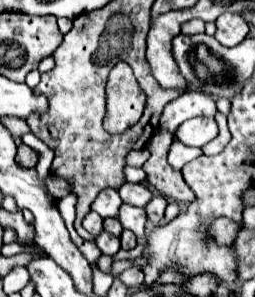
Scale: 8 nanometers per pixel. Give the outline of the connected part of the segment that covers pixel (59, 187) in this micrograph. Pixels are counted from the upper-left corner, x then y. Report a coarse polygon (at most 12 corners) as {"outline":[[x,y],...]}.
{"outline":[[57,177],[45,179],[49,193],[61,199],[69,193],[69,185]]}

